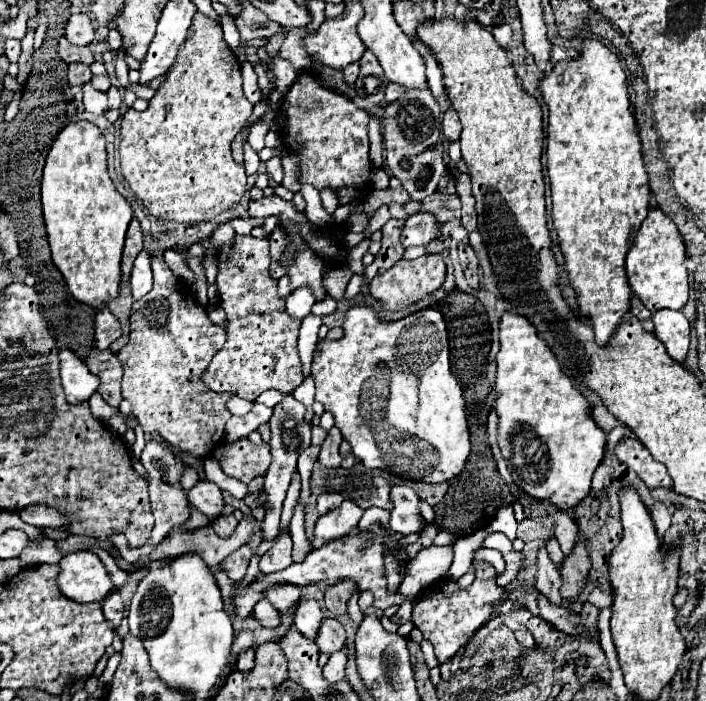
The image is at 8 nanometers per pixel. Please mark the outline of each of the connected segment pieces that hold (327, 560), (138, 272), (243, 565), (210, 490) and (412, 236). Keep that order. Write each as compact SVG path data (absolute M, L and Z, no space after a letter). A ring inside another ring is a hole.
M348 535L348 537L342 537L338 541L330 541L326 545L322 545L320 549L314 549L304 561L300 563L292 563L290 567L286 567L284 571L278 571L278 573L268 573L268 575L258 575L258 579L244 591L236 589L234 593L234 611L240 615L240 617L246 617L252 613L254 605L262 599L262 591L268 587L268 585L278 585L278 583L292 583L292 585L308 585L308 583L324 583L324 585L332 585L340 579L352 579L358 583L360 591L372 591L374 593L374 603L378 609L386 609L390 605L400 605L402 603L402 597L396 593L396 595L390 595L386 591L386 575L384 575L384 547L380 543L372 543L370 549L366 549L364 553L358 553L358 549L364 547L364 541L366 541L366 535Z
M140 251L140 255L134 261L134 269L130 275L130 287L134 299L142 299L152 289L152 267L150 267L152 255L150 251Z
M242 545L238 551L234 551L232 555L228 555L220 567L228 571L228 577L232 581L240 581L248 569L248 563L250 563L250 557L252 557L252 551L248 545Z
M200 479L190 491L188 491L188 501L198 509L202 511L208 519L216 519L224 507L224 501L222 501L222 491L220 487L216 487L214 483L206 481L206 479Z
M416 213L410 215L404 223L402 235L400 235L400 243L402 247L412 247L412 245L426 245L428 241L438 237L438 227L436 227L436 219L434 215L428 213Z

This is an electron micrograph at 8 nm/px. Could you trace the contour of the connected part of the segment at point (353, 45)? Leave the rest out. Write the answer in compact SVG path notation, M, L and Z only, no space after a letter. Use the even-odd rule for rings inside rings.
M348 1L342 15L326 19L318 31L306 35L300 43L314 61L332 69L344 69L356 63L366 51L356 33L358 19L362 19L362 5L358 1Z

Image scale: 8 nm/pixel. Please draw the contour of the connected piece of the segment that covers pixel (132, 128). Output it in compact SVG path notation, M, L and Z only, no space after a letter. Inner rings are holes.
M194 15L186 43L180 47L176 63L166 73L166 81L150 99L146 111L134 111L132 107L122 115L120 123L120 165L126 183L132 193L144 203L144 207L162 221L198 223L212 221L222 211L240 203L246 191L244 165L232 159L230 143L238 131L252 117L252 103L242 93L240 63L228 49L222 27L218 21Z

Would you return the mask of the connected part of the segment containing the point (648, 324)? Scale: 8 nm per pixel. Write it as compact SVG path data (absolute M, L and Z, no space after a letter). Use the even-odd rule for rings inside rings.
M632 295L632 299L630 299L630 313L634 315L634 317L638 317L640 319L640 323L642 323L642 327L646 329L646 331L652 331L654 329L654 325L652 325L652 319L650 319L650 311L640 303L640 299L636 297L636 295Z

